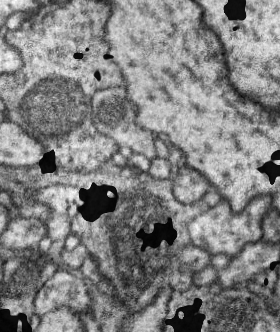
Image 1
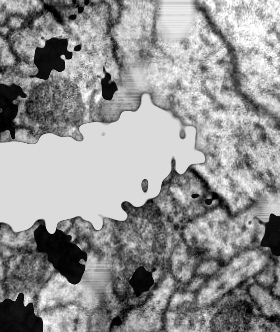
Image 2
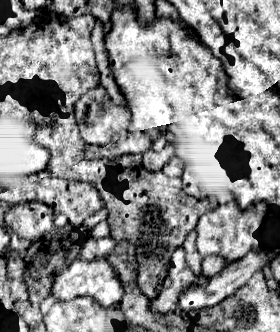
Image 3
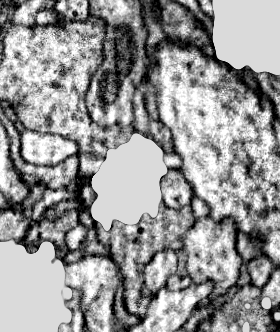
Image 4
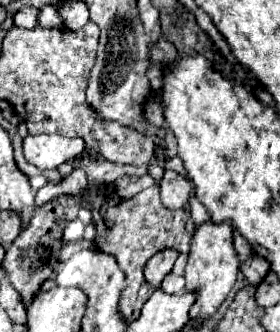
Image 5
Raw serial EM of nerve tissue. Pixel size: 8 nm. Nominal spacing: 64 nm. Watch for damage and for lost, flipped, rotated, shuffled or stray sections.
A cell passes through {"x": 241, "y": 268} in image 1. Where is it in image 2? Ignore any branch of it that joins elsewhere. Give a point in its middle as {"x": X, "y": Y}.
{"x": 247, "y": 263}

